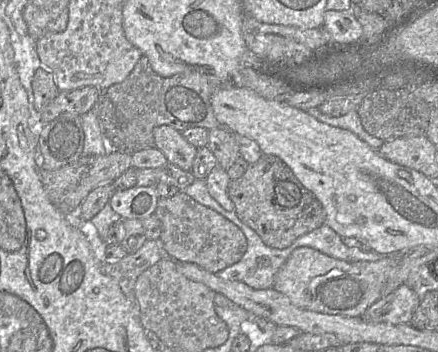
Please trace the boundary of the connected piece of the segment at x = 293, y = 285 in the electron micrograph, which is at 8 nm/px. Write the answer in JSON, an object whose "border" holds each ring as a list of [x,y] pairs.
{"border":[[[310,247],[292,252],[277,272],[273,288],[289,298],[299,308],[319,313],[362,317],[364,312],[381,298],[388,272],[400,255],[384,255],[377,261],[348,262],[327,256]]]}

